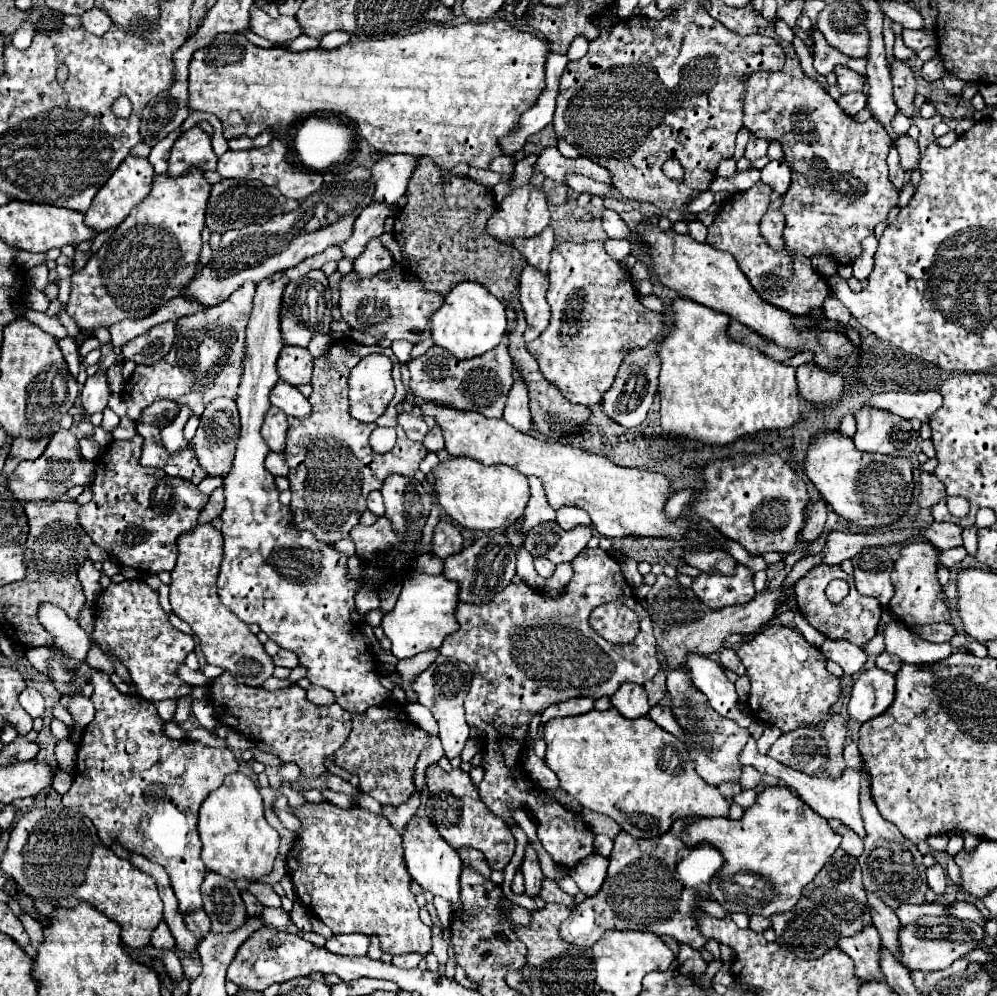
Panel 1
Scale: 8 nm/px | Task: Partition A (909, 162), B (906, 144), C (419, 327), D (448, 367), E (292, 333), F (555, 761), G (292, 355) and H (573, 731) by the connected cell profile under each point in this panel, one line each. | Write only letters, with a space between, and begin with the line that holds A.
A B
C
D
E
F H
G

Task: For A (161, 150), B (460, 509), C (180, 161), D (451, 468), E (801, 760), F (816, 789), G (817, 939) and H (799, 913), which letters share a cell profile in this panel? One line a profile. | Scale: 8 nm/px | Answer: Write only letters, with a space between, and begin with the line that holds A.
A
B D
C
E
F
G H

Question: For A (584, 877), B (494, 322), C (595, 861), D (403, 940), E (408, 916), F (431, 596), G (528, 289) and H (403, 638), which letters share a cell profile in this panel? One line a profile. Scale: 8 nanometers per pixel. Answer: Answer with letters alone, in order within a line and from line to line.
A C
B
D E
F H
G

